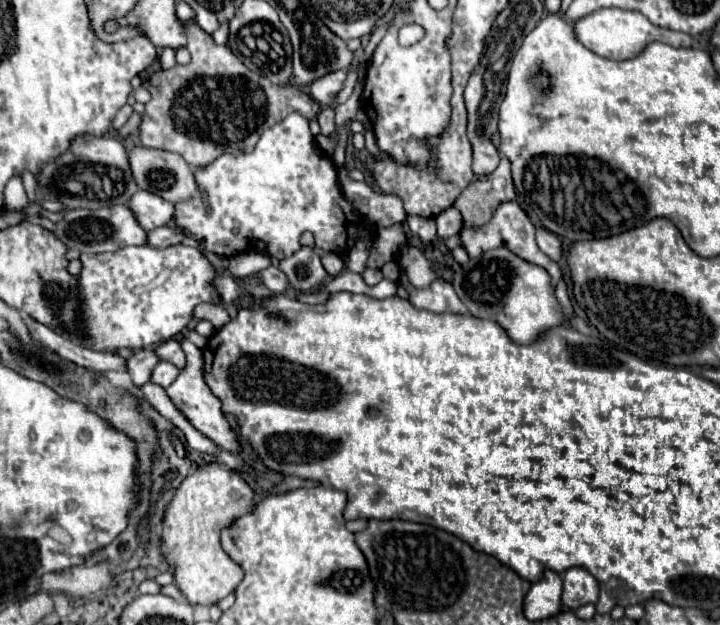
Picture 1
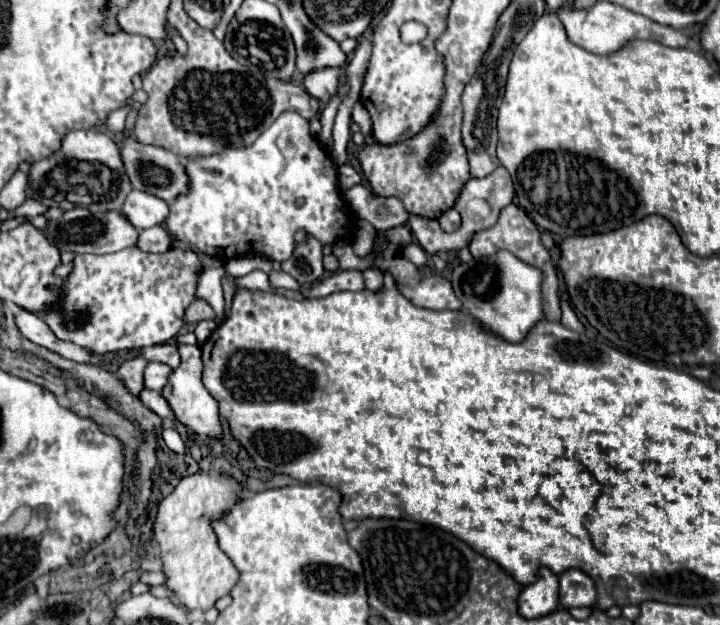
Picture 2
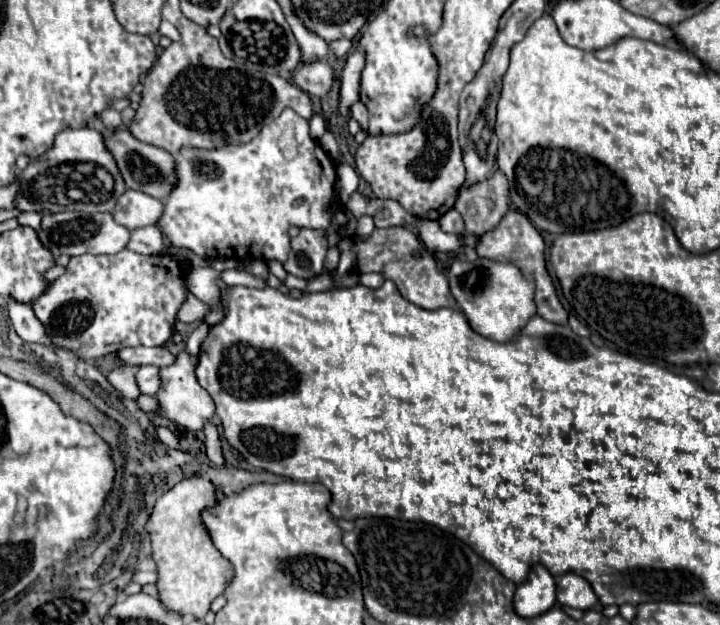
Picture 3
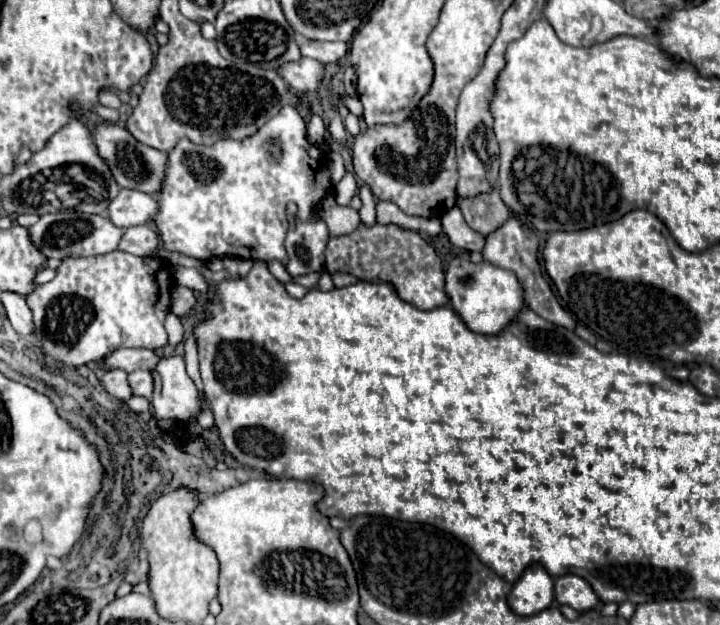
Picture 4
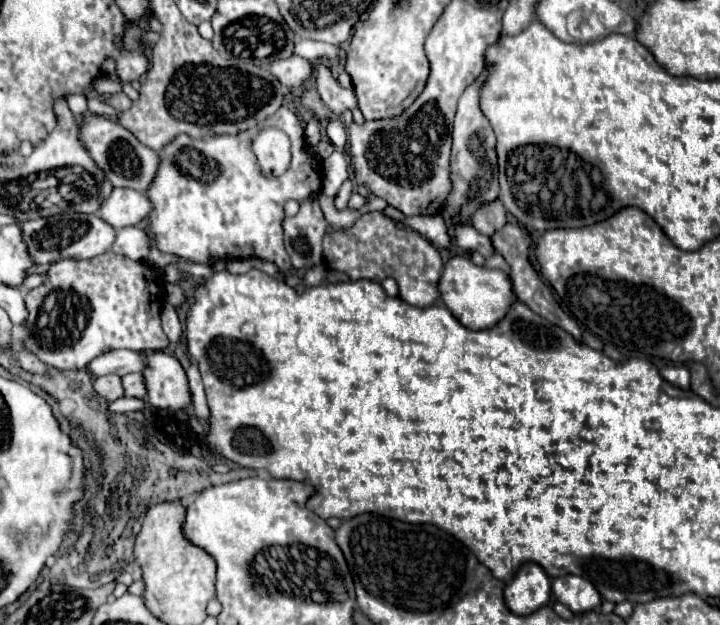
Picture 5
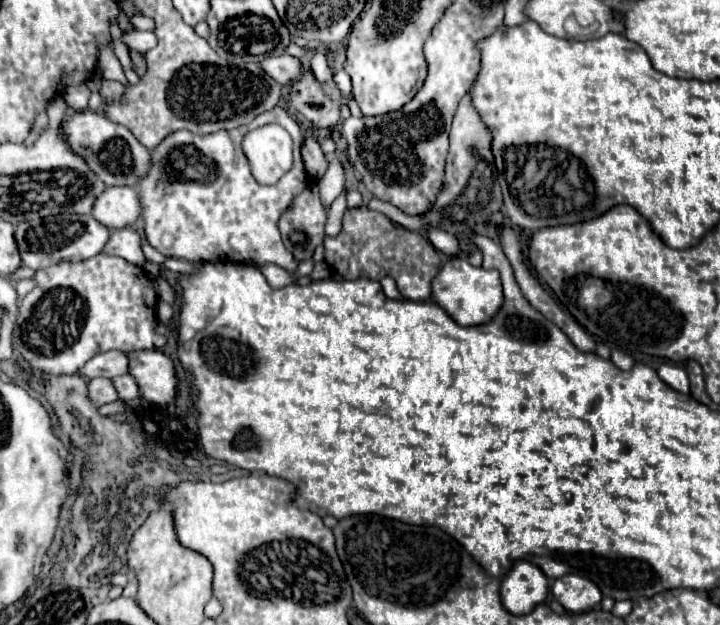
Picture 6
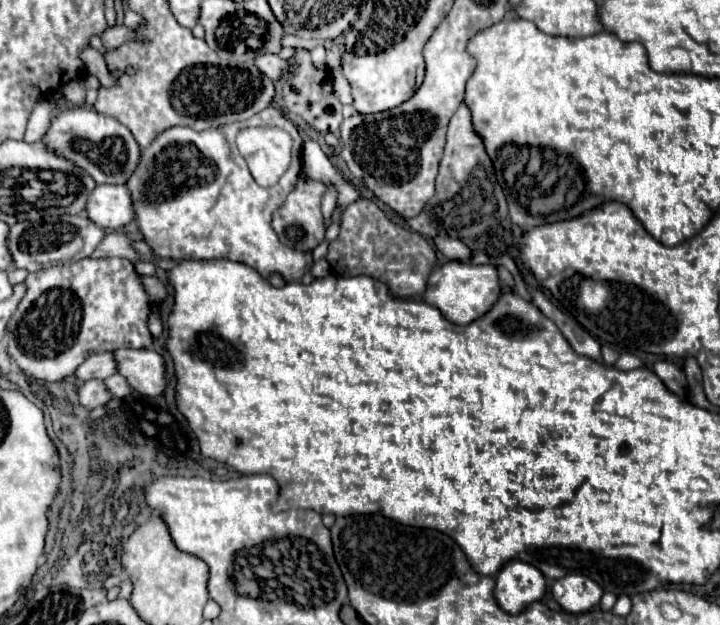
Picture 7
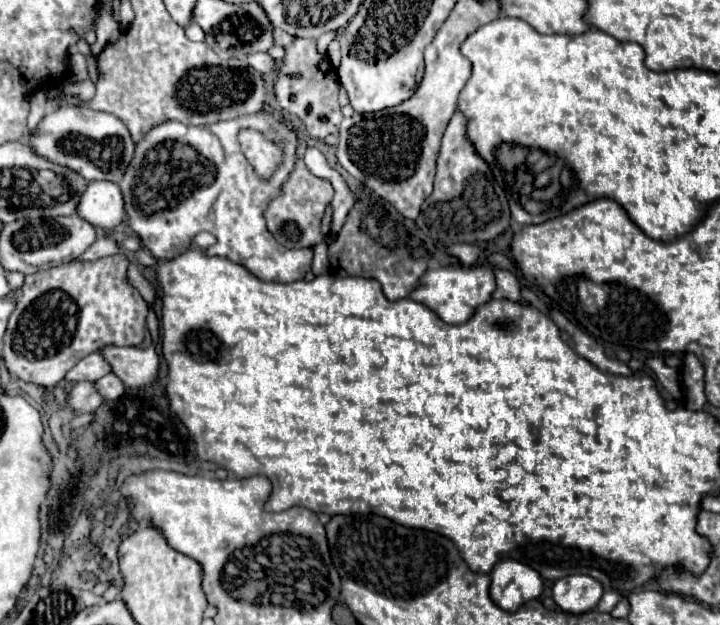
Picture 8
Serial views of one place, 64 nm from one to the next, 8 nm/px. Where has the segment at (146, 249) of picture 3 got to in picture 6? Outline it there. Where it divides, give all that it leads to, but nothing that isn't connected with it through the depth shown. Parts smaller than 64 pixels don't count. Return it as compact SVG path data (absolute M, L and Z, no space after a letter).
M128 228L114 230L102 252L110 254L110 256L120 256L136 266L144 264L144 254L140 248L140 236Z

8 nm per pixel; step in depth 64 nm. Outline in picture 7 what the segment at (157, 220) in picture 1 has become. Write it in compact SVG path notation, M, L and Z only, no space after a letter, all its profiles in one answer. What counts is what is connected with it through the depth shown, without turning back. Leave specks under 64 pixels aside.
M96 184L92 196L88 196L86 214L104 230L120 230L134 220L128 188L116 184Z

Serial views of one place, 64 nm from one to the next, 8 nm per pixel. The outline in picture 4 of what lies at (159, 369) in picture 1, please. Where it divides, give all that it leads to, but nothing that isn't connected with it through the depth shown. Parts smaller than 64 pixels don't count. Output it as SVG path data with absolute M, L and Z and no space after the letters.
M136 370L128 374L128 384L134 396L144 396L144 398L152 396L152 374L148 370Z

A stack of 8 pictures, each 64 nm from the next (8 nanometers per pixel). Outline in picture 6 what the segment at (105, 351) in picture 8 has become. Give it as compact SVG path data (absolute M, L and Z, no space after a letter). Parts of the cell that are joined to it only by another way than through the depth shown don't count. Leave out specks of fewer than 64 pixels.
M160 350L128 352L128 372L148 402L168 404L176 396L174 364Z

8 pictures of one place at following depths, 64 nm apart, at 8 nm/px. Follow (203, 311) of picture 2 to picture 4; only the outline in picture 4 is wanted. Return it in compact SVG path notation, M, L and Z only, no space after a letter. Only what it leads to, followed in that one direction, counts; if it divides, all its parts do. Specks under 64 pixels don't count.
M174 286L172 290L172 312L176 316L184 316L192 310L196 298L192 294L190 288L184 288L184 286Z

